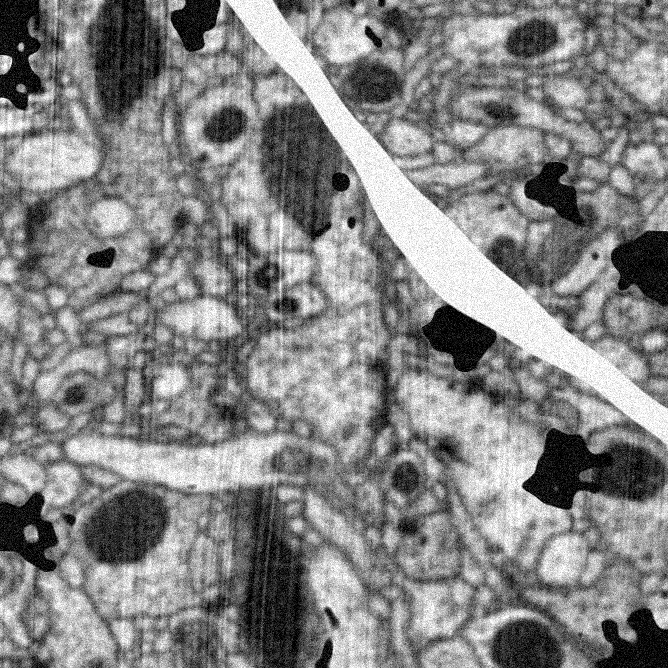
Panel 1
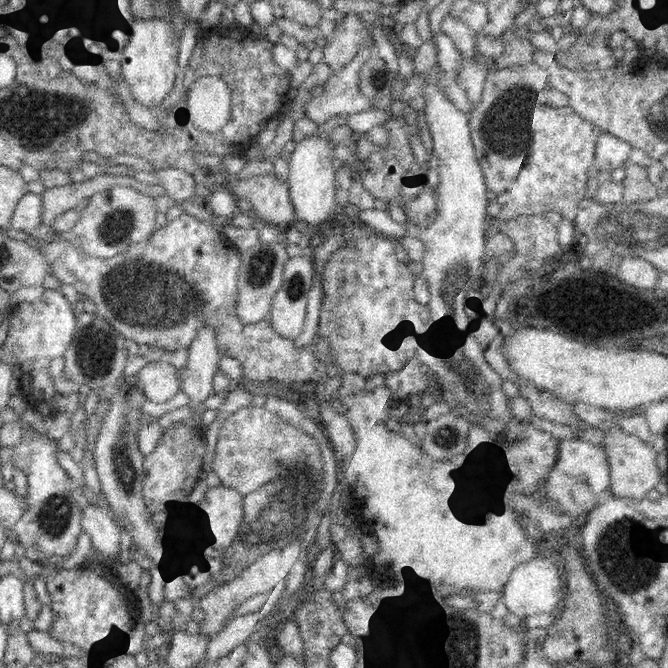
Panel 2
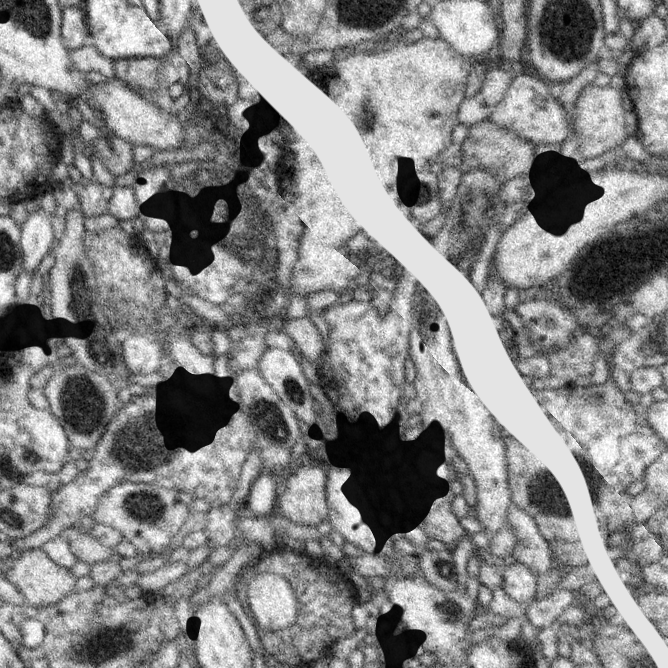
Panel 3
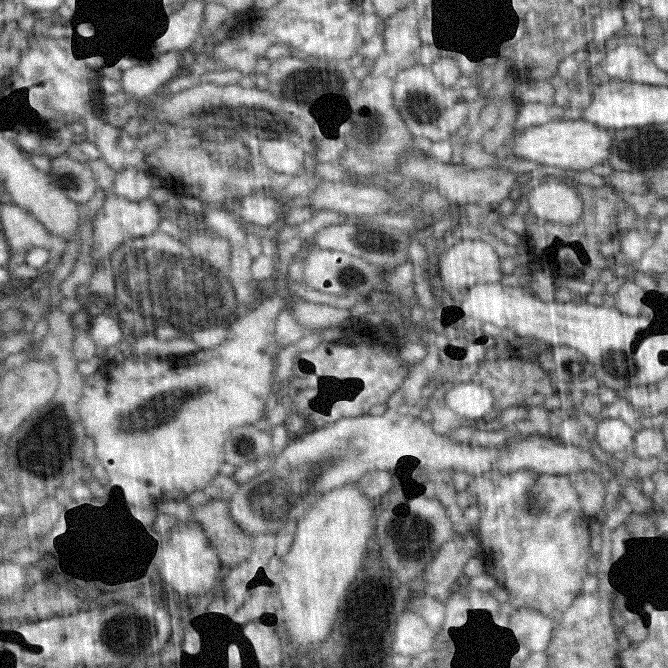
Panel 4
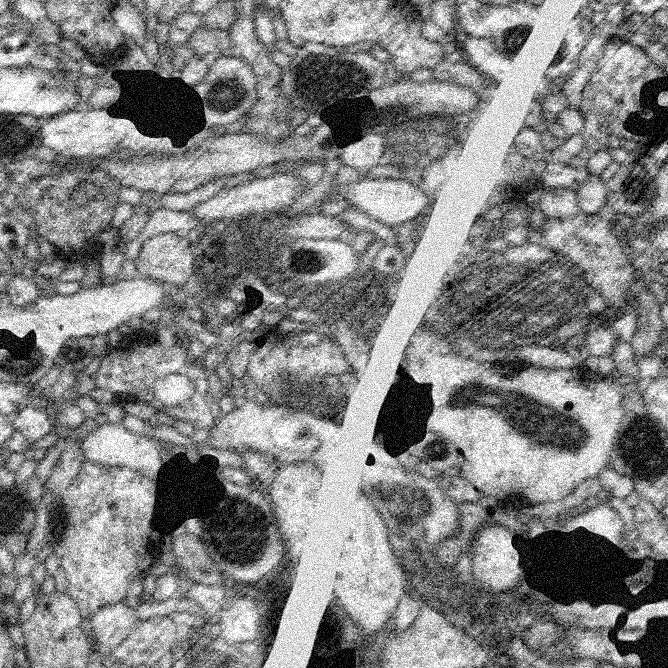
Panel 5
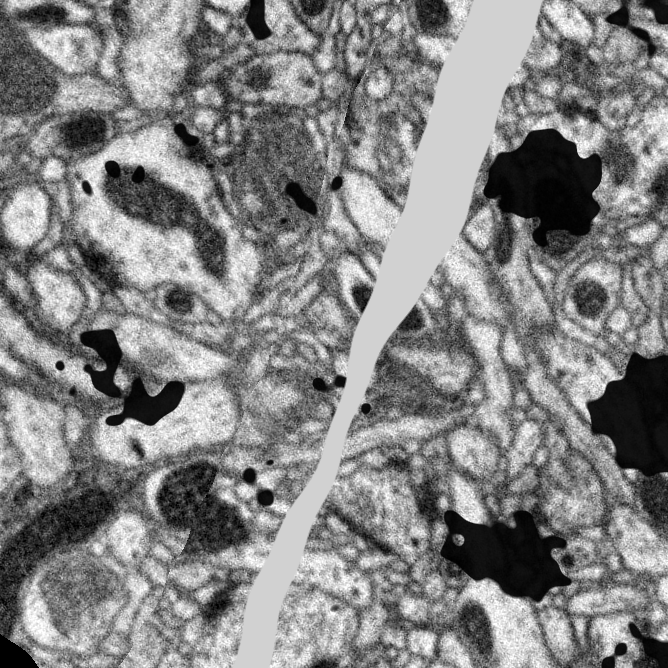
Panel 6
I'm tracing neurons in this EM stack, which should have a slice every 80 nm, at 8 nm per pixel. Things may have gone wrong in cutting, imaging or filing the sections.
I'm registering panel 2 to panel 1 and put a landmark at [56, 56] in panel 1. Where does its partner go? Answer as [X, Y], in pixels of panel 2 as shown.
[50, 53]

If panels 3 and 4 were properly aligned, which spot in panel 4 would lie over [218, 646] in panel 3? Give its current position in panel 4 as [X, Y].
[578, 141]

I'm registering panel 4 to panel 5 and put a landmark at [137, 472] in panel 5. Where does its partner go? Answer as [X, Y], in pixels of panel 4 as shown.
[510, 480]

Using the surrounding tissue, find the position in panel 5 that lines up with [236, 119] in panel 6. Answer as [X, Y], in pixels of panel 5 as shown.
[589, 319]

